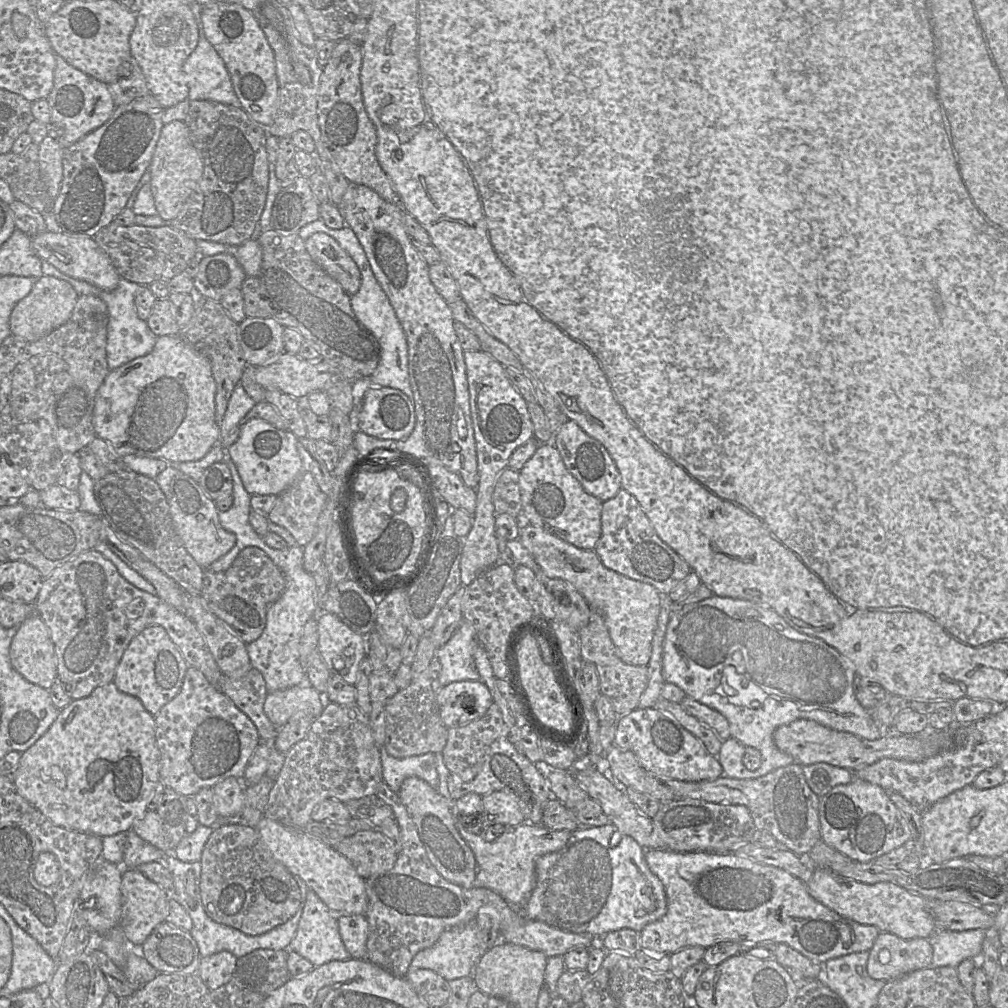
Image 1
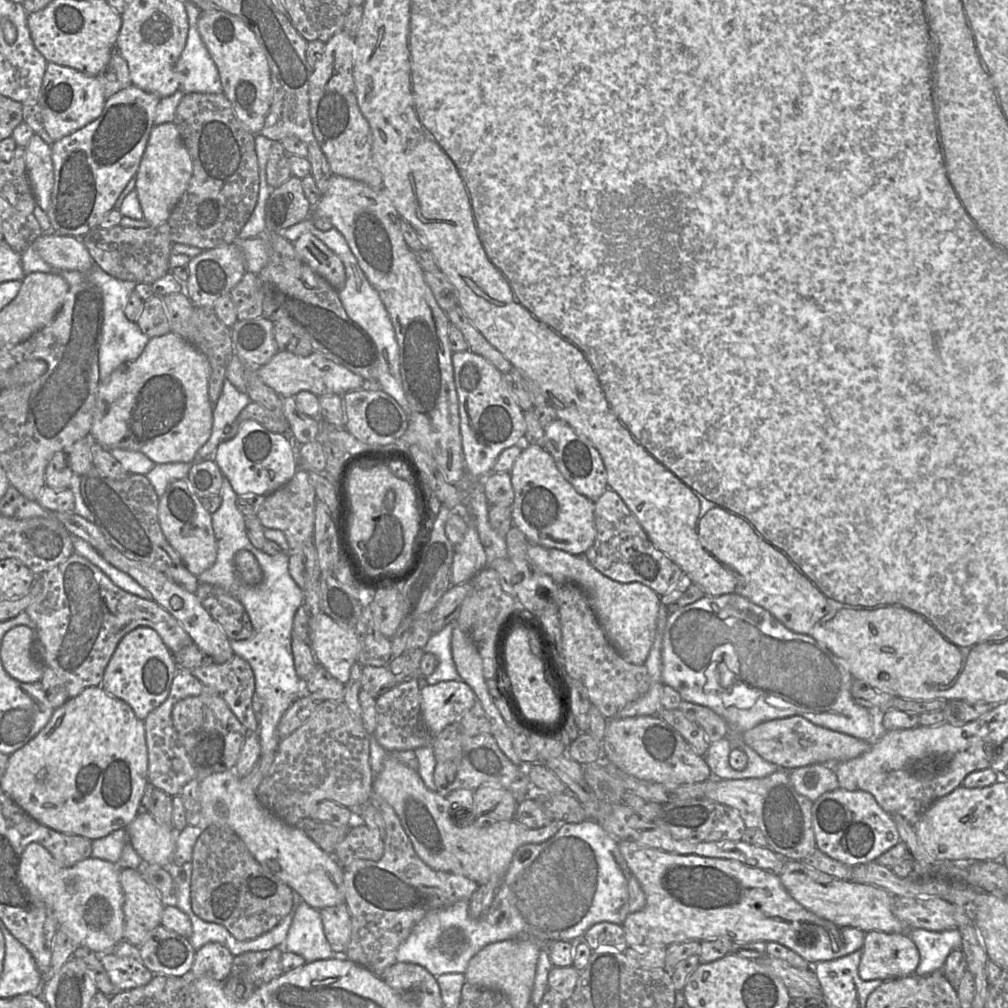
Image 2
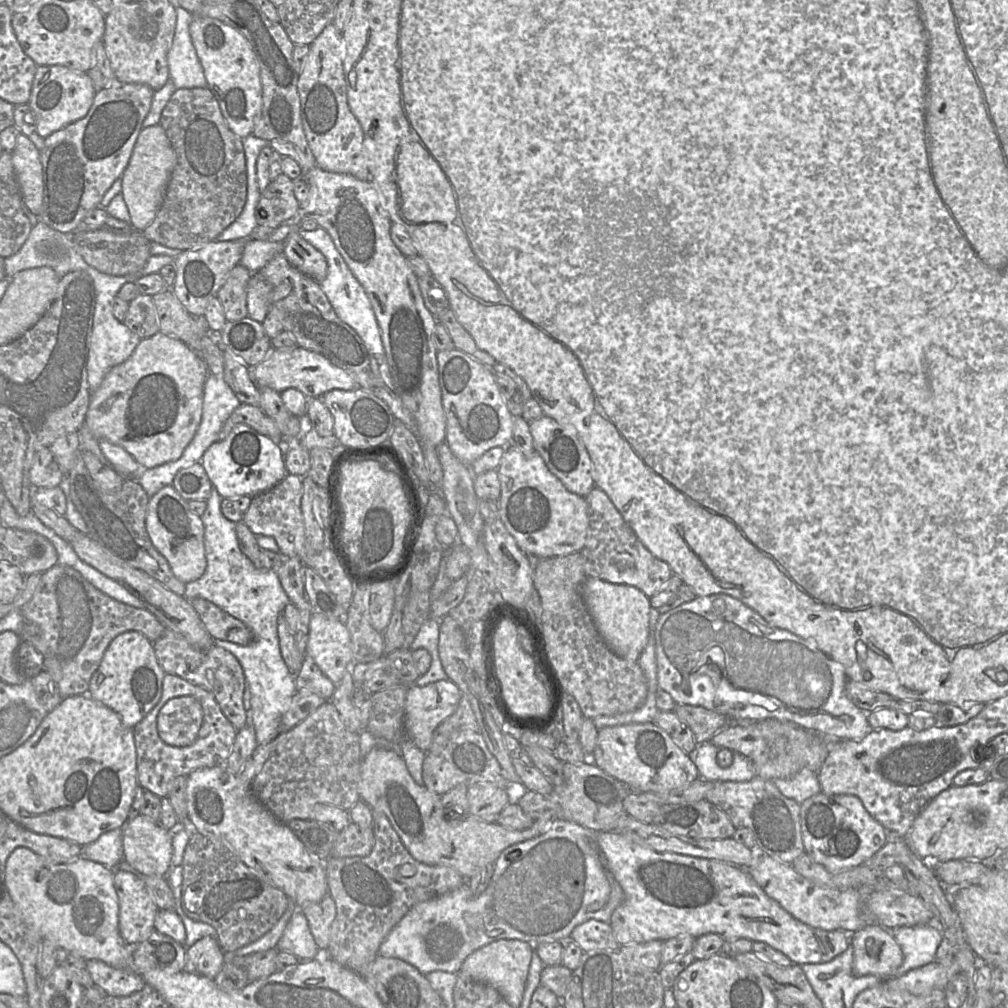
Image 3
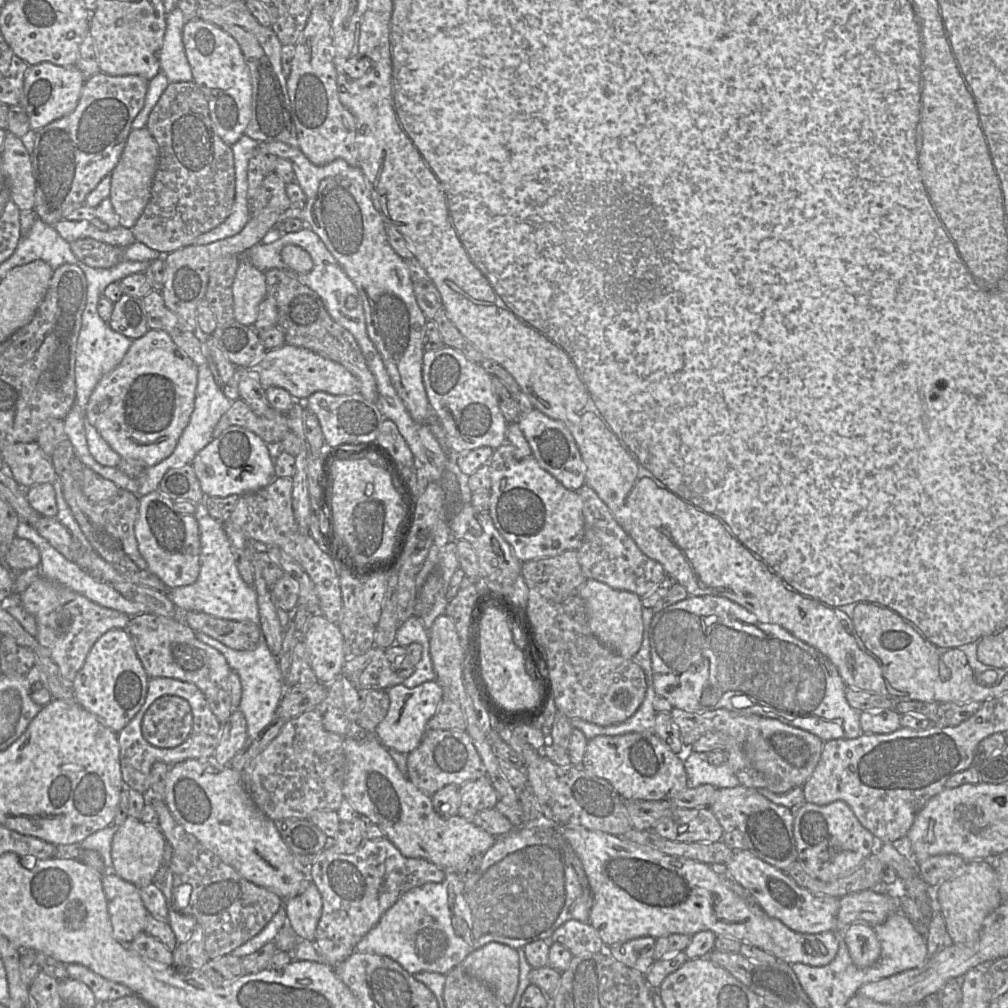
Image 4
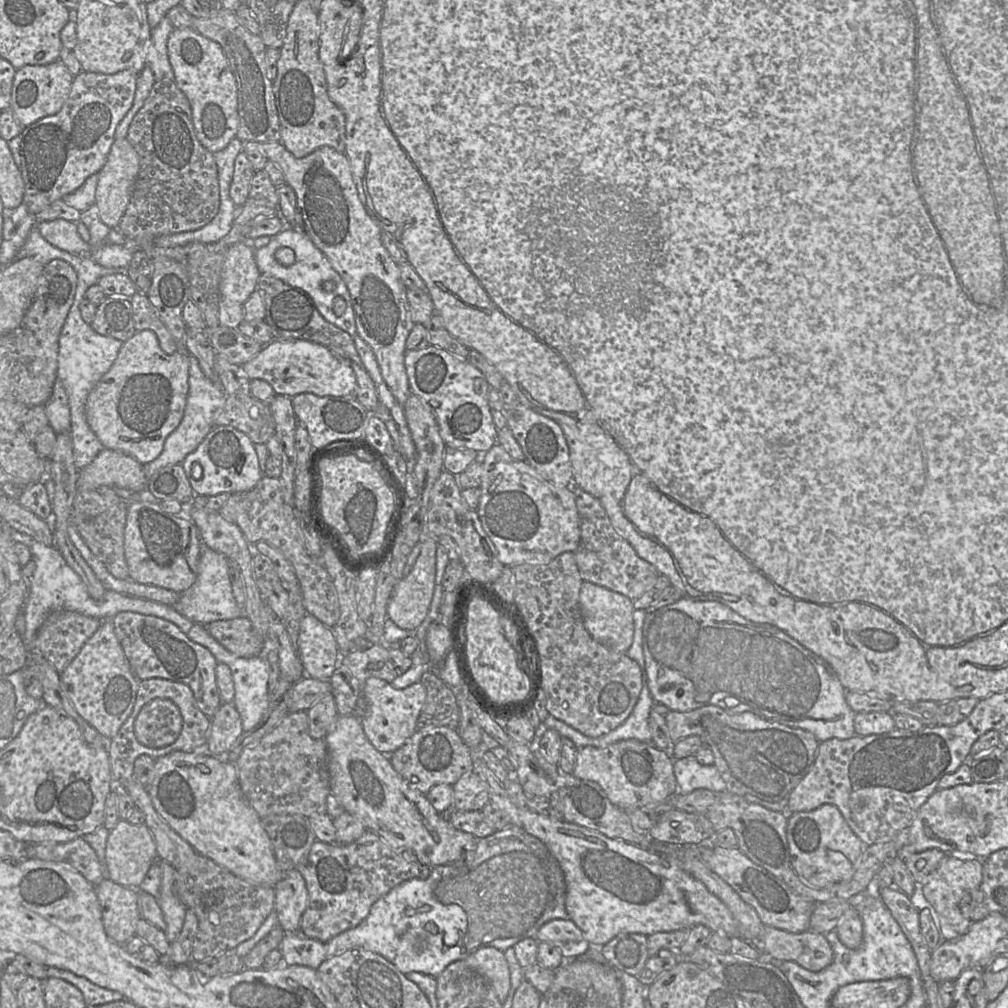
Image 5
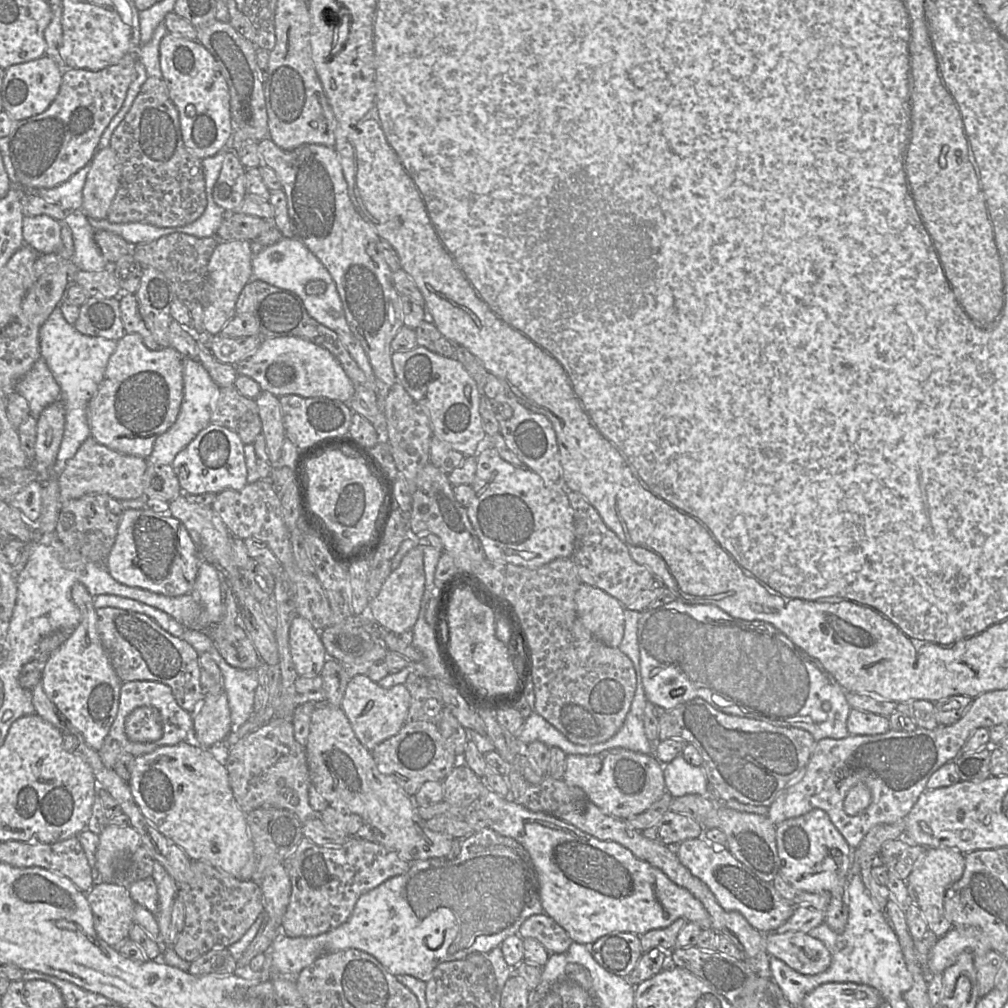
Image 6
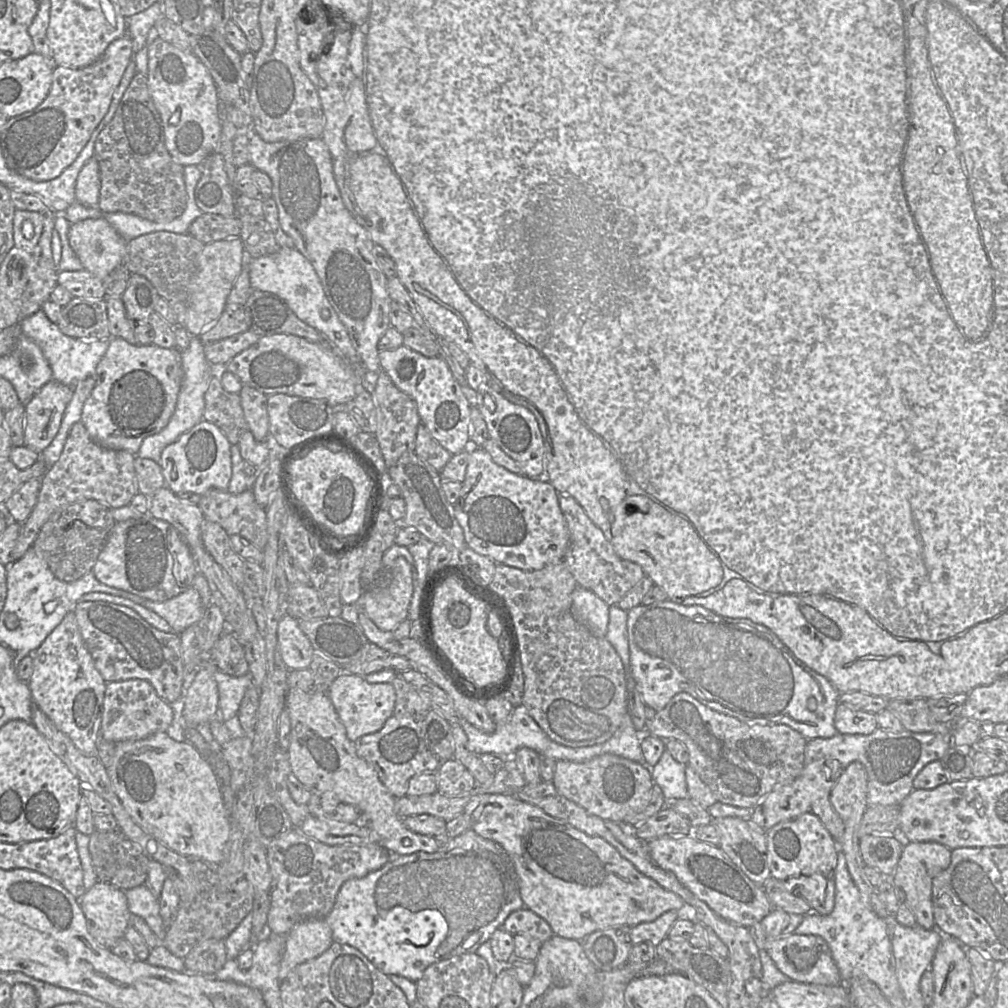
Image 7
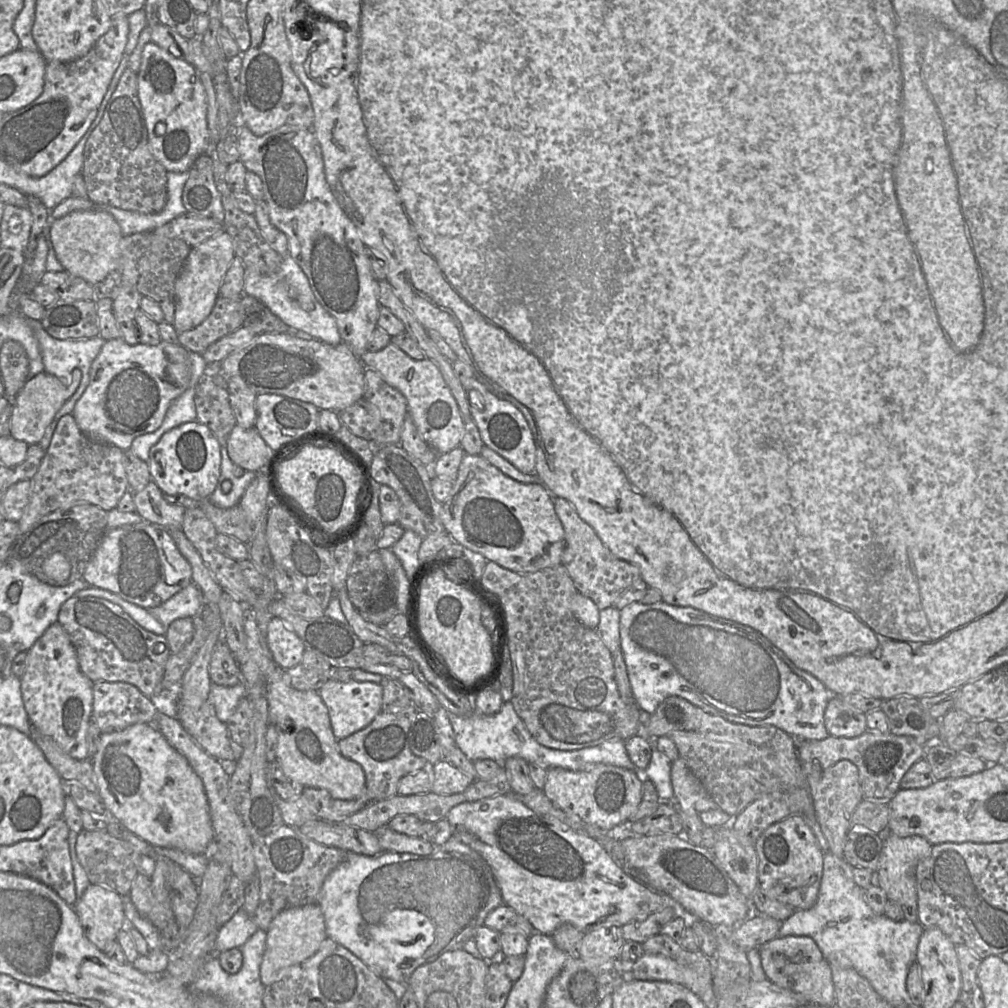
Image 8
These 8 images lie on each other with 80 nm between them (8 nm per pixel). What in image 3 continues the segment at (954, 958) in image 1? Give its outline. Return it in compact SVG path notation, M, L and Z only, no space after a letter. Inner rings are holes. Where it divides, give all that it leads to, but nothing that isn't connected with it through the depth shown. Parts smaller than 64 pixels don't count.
M904 926L891 931L903 953L903 962L896 976L936 960L936 952L943 939L940 926Z

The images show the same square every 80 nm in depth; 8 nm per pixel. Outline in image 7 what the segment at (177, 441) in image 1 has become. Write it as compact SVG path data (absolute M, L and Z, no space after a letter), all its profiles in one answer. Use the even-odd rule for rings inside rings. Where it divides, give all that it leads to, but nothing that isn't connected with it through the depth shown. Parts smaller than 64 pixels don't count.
M110 338L107 351L96 367L96 383L86 399L80 423L100 446L136 455L143 440L157 434L169 423L183 380L182 359L178 349L133 345L121 338Z

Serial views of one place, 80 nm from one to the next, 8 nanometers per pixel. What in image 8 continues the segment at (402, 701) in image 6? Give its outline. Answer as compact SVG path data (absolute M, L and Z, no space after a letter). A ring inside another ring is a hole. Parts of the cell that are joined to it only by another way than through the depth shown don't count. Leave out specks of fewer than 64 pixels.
M328 679L319 687L317 693L328 709L332 731L338 740L362 730L382 711L383 688L380 683Z

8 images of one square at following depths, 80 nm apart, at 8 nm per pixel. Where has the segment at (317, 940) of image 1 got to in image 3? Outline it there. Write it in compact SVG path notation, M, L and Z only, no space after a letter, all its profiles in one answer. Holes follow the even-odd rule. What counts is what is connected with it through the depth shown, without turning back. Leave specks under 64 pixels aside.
M301 907L295 909L277 947L279 952L289 952L300 960L312 960L323 955L323 951L315 942Z

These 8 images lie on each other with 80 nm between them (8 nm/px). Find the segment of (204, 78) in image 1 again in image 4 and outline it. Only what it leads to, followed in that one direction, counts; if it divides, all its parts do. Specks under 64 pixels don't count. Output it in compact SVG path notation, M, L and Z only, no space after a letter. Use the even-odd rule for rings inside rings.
M174 8L167 14L166 31L159 53L160 68L170 83L192 82L193 74L187 60L182 32L186 19L182 11Z

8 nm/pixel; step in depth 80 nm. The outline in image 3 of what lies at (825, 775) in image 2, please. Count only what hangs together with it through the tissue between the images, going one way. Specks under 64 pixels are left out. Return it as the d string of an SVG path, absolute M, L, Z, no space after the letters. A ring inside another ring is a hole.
M802 770L791 778L777 779L774 782L785 797L799 804L821 793L817 772L810 770Z

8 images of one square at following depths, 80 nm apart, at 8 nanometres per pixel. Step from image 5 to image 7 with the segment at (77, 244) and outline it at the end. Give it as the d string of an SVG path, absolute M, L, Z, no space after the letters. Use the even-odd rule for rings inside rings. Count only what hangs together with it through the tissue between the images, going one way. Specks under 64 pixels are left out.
M17 209L13 218L13 239L15 247L29 253L39 246L44 231L46 216L39 212Z

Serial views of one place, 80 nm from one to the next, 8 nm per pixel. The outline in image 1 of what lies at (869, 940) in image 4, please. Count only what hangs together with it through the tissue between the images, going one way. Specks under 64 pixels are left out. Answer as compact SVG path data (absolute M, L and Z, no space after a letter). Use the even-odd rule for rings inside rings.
M881 932L868 952L868 976L886 982L929 968L933 957L928 938L903 939L889 932Z

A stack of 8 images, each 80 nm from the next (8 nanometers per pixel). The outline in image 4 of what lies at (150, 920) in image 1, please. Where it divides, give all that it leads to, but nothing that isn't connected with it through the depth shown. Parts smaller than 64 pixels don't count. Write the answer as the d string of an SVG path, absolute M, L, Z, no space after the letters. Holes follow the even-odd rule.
M114 872L103 875L102 887L107 899L113 935L123 944L131 943L144 933L150 916L140 894L140 888Z

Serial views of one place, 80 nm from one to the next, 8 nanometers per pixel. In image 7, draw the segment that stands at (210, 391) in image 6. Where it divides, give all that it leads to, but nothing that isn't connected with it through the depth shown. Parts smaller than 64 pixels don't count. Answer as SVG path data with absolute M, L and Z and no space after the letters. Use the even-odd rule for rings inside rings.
M197 337L192 338L187 348L178 351L182 359L183 380L174 413L165 428L143 440L135 456L158 462L166 446L175 442L182 434L201 422L205 407L204 395L210 380L212 377L219 377L222 372L226 371L224 364L210 364L206 360L203 344Z

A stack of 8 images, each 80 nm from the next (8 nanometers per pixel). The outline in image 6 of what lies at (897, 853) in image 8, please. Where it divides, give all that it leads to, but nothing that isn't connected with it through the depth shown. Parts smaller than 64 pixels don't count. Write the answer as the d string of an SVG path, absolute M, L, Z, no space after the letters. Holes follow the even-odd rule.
M928 848L906 879L909 903L915 904L920 909L929 931L939 938L953 928L945 917L944 898L946 891L962 877L964 868L964 853L951 848Z

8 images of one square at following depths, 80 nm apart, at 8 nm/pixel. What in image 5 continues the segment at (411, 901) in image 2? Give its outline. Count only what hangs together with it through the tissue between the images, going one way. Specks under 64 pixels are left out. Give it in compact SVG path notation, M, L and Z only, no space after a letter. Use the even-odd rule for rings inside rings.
M366 830L365 833L359 839L346 845L337 843L323 843L318 840L315 841L311 846L308 856L297 866L296 870L303 876L308 891L308 904L301 918L299 933L308 938L322 942L329 941L340 933L359 925L368 916L372 905L381 897L389 893L396 886L414 878L426 879L431 873L431 867L422 864L418 860L410 860L403 855L395 852L376 833L370 830Z

